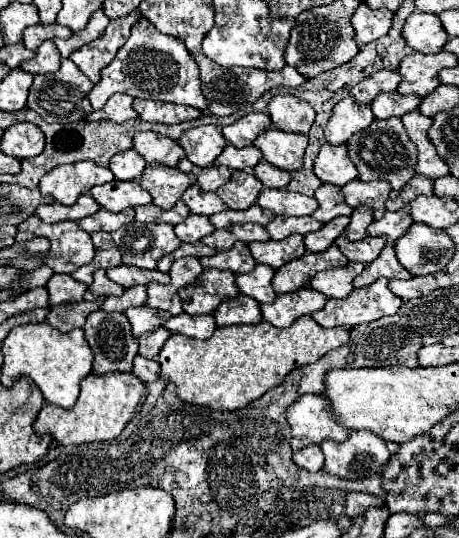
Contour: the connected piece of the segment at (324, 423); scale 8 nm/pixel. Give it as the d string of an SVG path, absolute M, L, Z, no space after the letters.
M301 396L287 408L287 420L291 424L293 450L301 450L309 444L321 444L329 438L337 442L349 438L349 428L345 430L339 420L333 418L331 402L325 396Z

